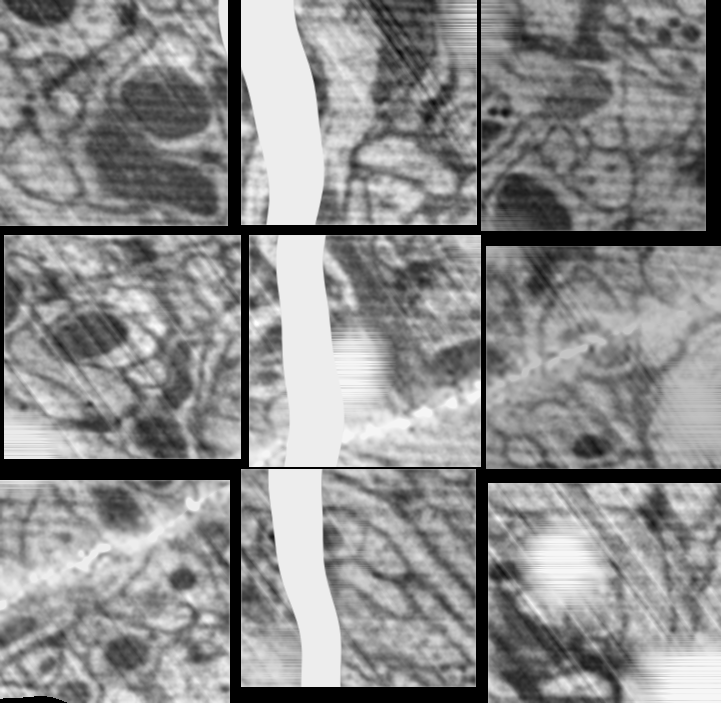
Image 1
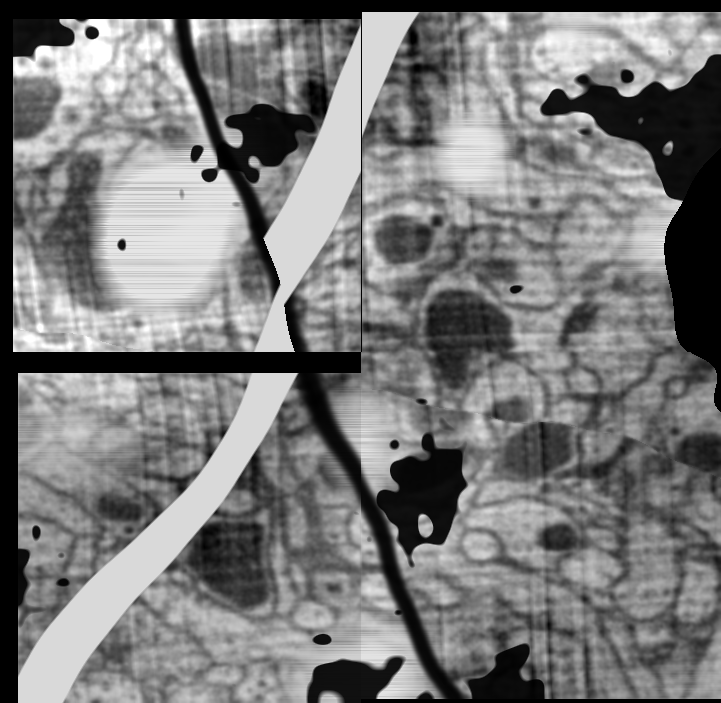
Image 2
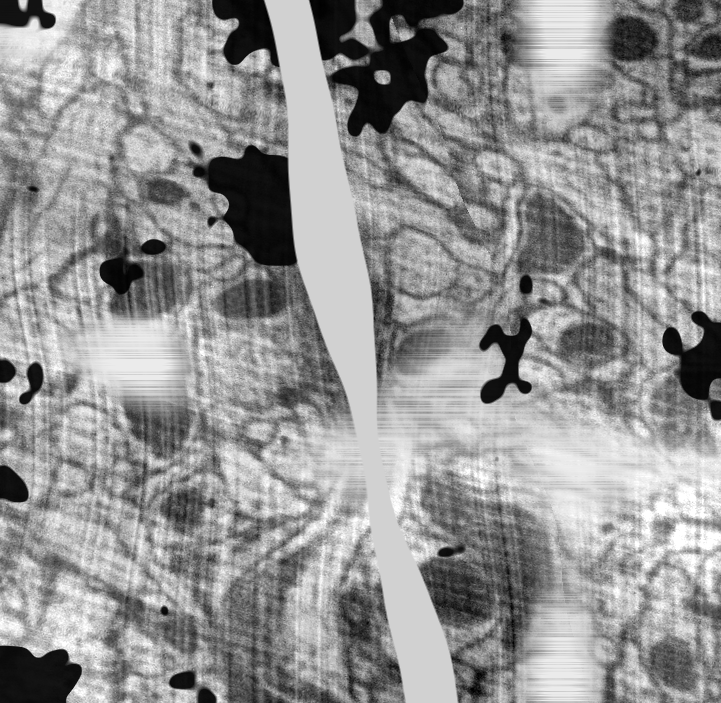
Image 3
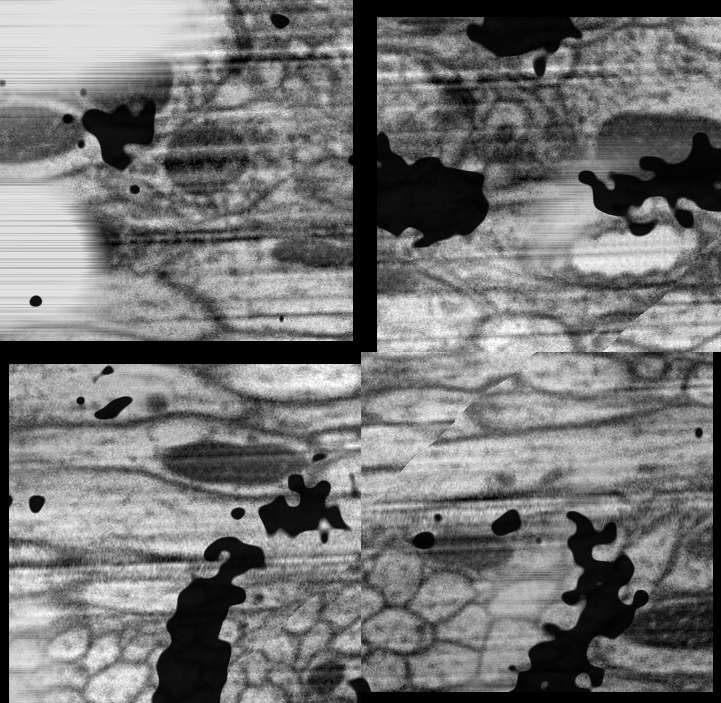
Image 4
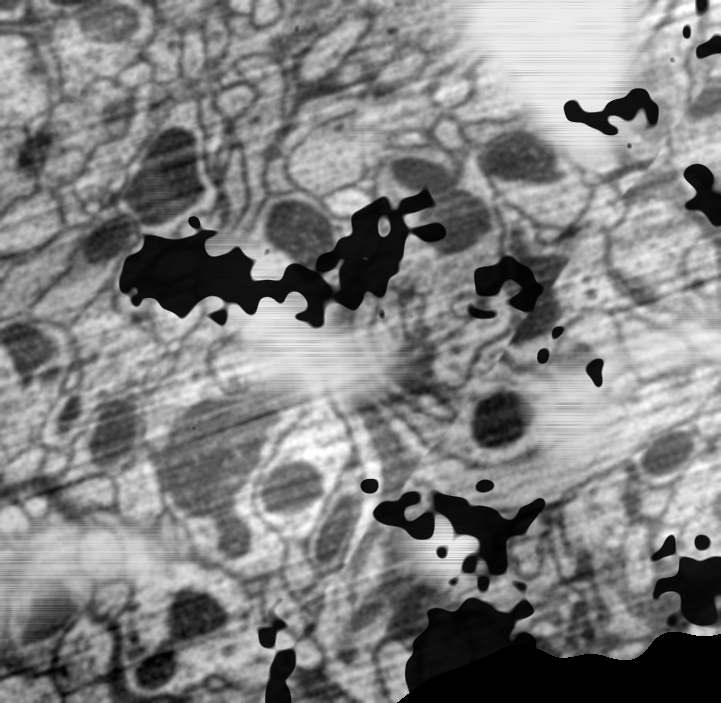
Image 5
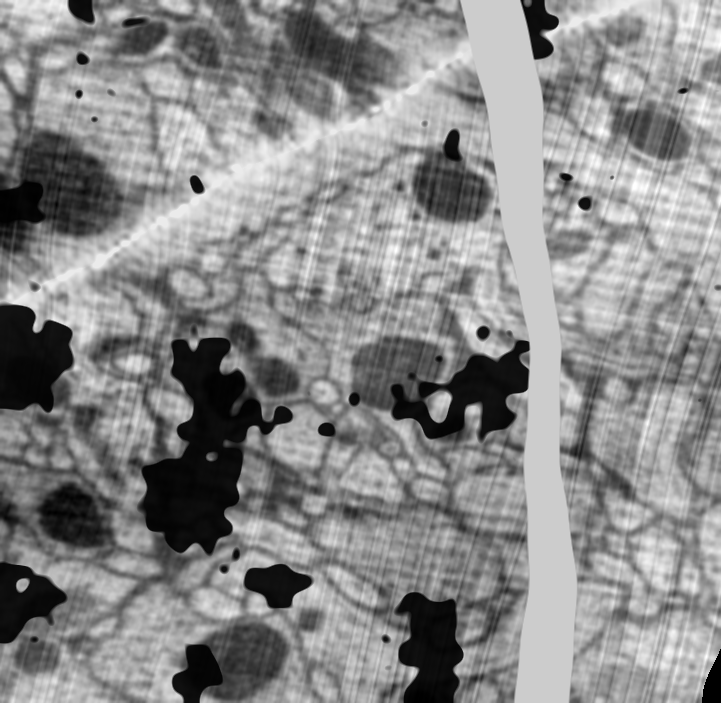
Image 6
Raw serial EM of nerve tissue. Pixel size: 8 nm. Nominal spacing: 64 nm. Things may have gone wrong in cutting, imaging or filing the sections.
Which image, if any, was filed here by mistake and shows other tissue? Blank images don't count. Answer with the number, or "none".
4

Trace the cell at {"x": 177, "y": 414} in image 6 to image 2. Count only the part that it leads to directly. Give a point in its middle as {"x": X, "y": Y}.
{"x": 238, "y": 501}

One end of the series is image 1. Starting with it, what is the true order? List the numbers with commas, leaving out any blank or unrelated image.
1, 3, 2, 5, 6

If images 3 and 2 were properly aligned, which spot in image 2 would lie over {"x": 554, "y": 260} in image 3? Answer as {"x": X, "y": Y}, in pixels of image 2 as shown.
{"x": 225, "y": 539}

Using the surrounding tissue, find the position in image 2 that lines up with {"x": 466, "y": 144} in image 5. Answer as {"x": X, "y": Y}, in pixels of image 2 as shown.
{"x": 480, "y": 487}

